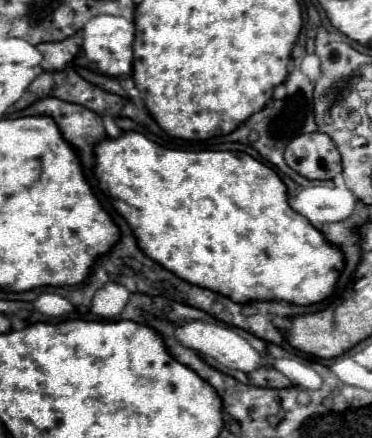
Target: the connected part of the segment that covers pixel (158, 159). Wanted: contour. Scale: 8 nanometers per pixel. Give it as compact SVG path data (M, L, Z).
M128 131L118 139L106 139L98 143L96 149L96 169L94 169L98 181L100 181L100 189L106 193L106 197L110 197L114 209L128 221L128 225L134 229L136 239L140 249L154 261L158 261L164 269L176 273L178 277L182 277L184 281L222 293L224 297L230 297L232 301L238 303L250 303L250 301L286 301L286 303L294 303L294 305L314 305L314 303L322 303L324 299L328 299L334 289L336 283L344 271L344 253L340 247L332 245L330 241L326 241L326 237L322 235L322 231L318 231L314 225L310 225L310 221L306 221L306 217L302 217L300 213L294 213L294 209L290 209L290 201L288 201L288 187L282 183L282 179L272 171L272 167L256 161L254 157L246 155L246 153L234 153L234 151L174 151L174 149L166 149L160 147L158 143L146 139L142 133L134 133Z

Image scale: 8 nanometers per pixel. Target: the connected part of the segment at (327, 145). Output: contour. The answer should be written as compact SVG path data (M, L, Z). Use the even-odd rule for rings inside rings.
M302 133L286 145L286 165L306 179L334 179L342 173L340 153L326 133Z

